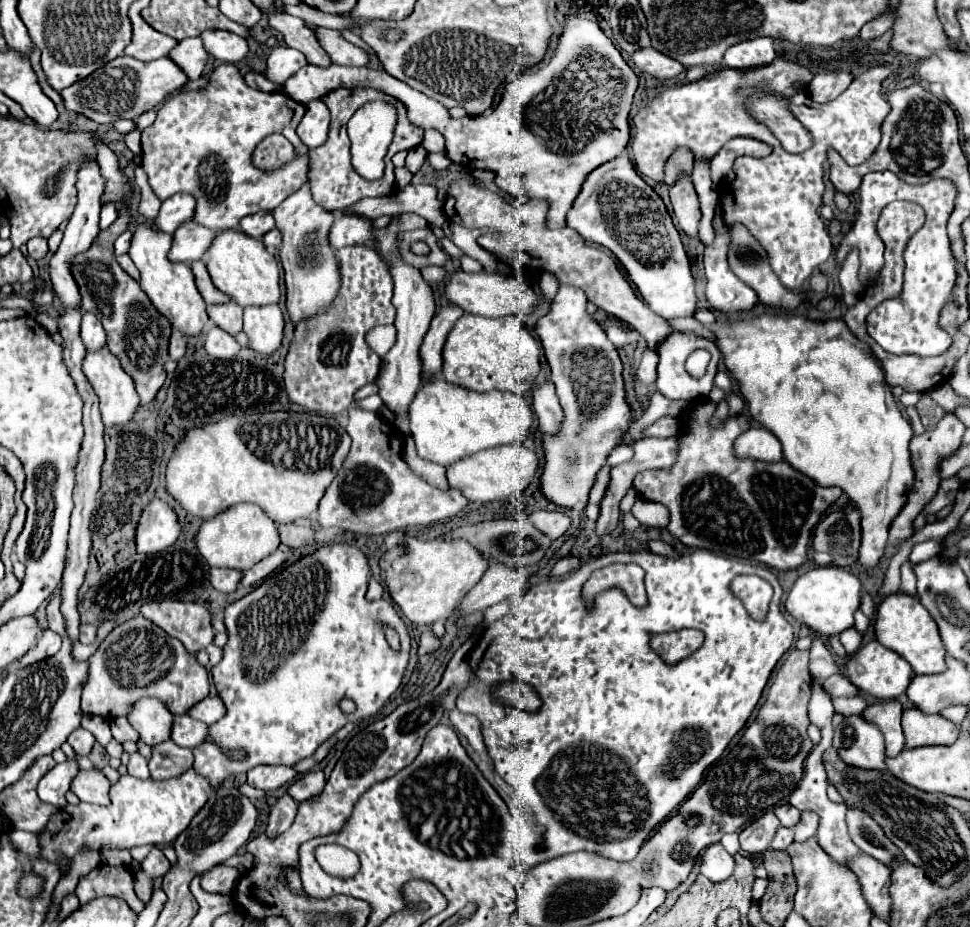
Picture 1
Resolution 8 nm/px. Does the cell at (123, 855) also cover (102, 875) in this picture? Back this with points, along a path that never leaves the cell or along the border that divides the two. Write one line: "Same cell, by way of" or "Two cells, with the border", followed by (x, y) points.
Two cells, with the border (101, 862), (115, 867), (131, 867)

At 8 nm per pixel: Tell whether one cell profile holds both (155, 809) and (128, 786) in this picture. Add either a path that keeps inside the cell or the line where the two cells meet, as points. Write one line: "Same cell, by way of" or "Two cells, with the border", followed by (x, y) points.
Same cell, by way of (141, 796)

